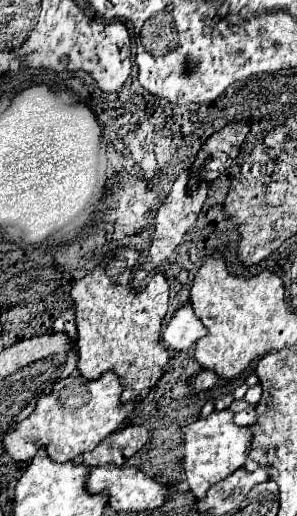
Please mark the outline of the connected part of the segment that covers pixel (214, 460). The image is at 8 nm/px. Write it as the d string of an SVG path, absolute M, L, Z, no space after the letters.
M229 409L213 411L207 417L195 419L185 431L185 457L183 467L187 473L187 483L191 493L201 499L205 497L207 489L217 481L229 477L233 471L243 467L247 455L251 451L253 433L247 427L237 427L233 421L233 413Z

